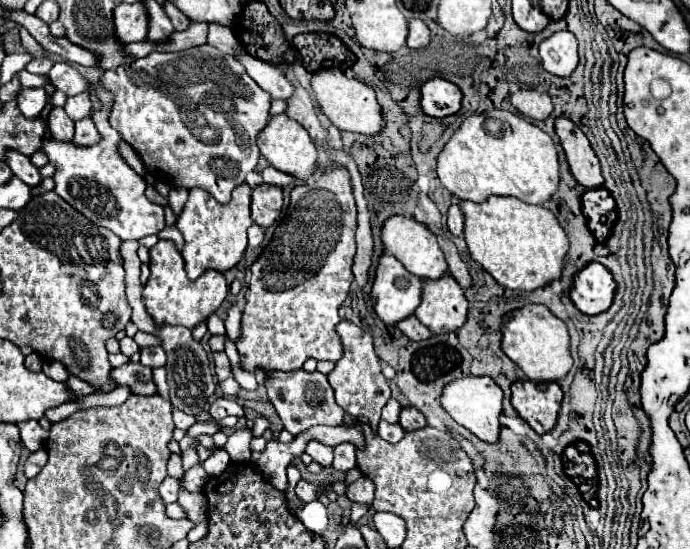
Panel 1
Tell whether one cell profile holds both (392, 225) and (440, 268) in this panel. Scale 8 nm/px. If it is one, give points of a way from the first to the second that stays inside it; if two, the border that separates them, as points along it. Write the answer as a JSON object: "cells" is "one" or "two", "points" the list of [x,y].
{"cells":"one","points":[[413,245]]}

